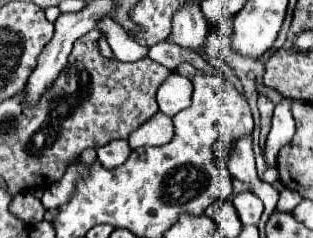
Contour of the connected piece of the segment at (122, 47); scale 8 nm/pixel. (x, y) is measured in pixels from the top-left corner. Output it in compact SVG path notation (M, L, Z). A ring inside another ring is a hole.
M111 18L99 22L97 28L107 34L107 42L109 42L109 46L113 50L113 56L117 60L133 62L133 60L139 60L139 58L147 56L147 48L141 46L139 42L135 42L131 36L127 36L127 32L117 22L113 22Z

